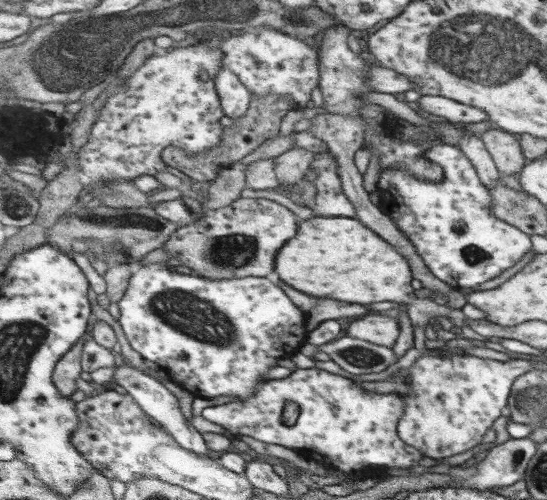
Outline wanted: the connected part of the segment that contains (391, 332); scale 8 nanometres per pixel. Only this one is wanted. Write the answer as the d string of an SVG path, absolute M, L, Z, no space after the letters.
M370 313L366 317L354 320L348 333L352 337L358 337L364 341L371 341L386 347L395 347L399 342L401 323L399 318L384 314Z

